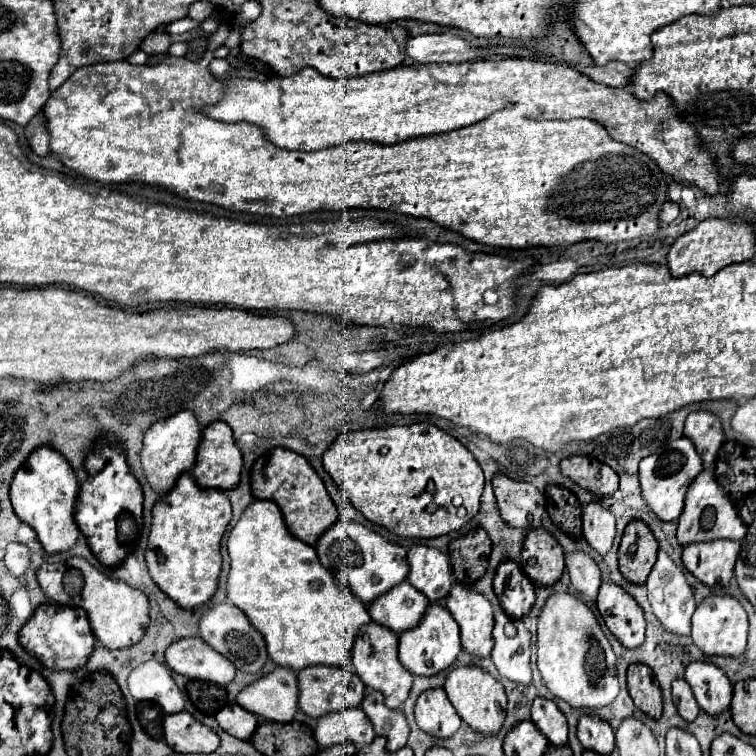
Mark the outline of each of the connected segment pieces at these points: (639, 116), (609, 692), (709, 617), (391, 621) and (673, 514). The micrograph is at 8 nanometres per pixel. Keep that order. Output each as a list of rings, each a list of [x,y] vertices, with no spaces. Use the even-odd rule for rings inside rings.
[[[503,58],[459,64],[401,64],[391,70],[353,78],[325,78],[315,68],[303,68],[289,78],[275,76],[267,82],[231,78],[225,86],[227,94],[223,100],[205,108],[205,114],[223,122],[257,124],[275,146],[285,150],[323,150],[351,140],[395,144],[417,136],[457,130],[515,104],[527,118],[595,120],[603,124],[611,138],[633,144],[681,184],[695,184],[715,194],[721,182],[713,158],[697,144],[695,128],[677,116],[667,96],[665,110],[657,110],[653,102],[637,100],[625,88],[597,84],[557,62]]]
[[[553,592],[537,622],[537,666],[545,686],[573,708],[599,710],[619,694],[615,654],[591,608],[569,592]]]
[[[711,594],[701,600],[691,620],[691,638],[707,656],[741,656],[747,646],[747,612],[735,596]]]
[[[401,582],[397,588],[391,588],[383,596],[375,598],[375,602],[371,602],[369,614],[375,622],[391,628],[393,632],[403,632],[419,624],[427,606],[427,596],[415,590],[409,582]]]
[[[677,438],[669,442],[659,454],[647,456],[639,464],[639,478],[641,478],[641,496],[649,504],[649,508],[665,522],[677,520],[685,506],[685,492],[691,480],[703,470],[703,460],[689,438]]]

